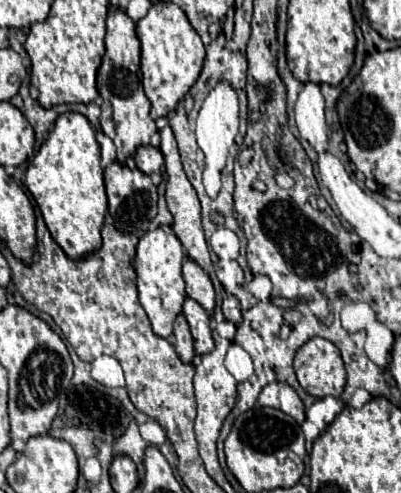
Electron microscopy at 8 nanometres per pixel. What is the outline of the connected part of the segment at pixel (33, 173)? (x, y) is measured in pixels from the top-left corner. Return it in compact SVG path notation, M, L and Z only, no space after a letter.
M66 112L56 118L48 140L40 146L26 170L24 186L32 192L38 208L42 210L52 238L70 258L84 258L100 248L100 228L108 202L104 172L100 166L100 144L96 142L94 128L86 116Z

